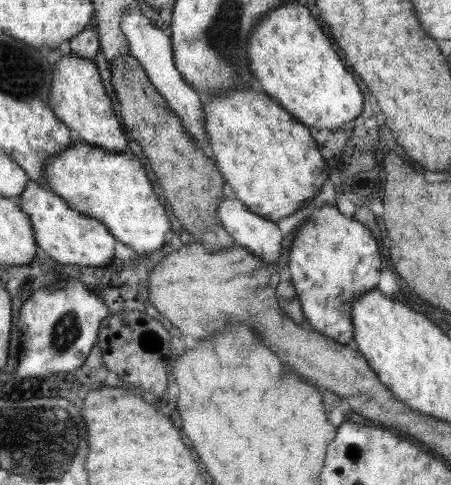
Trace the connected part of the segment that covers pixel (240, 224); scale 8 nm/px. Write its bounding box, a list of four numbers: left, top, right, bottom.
[216,187,282,266]

